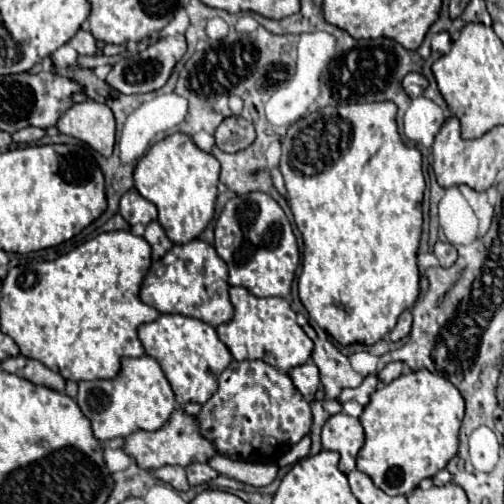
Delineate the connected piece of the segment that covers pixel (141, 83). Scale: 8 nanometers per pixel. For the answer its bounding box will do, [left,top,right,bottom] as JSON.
[105,35,187,95]

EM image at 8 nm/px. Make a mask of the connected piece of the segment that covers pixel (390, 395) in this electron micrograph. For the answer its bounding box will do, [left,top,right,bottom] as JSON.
[357,369,465,495]

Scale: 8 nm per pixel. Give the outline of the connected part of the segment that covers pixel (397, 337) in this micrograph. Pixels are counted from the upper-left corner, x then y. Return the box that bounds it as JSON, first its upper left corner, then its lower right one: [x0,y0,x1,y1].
[389,311,413,341]

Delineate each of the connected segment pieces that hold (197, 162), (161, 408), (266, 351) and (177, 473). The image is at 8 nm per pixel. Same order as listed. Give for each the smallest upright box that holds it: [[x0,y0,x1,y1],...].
[[135,133,219,243],[77,355,175,441],[217,287,313,373],[153,465,189,491]]

